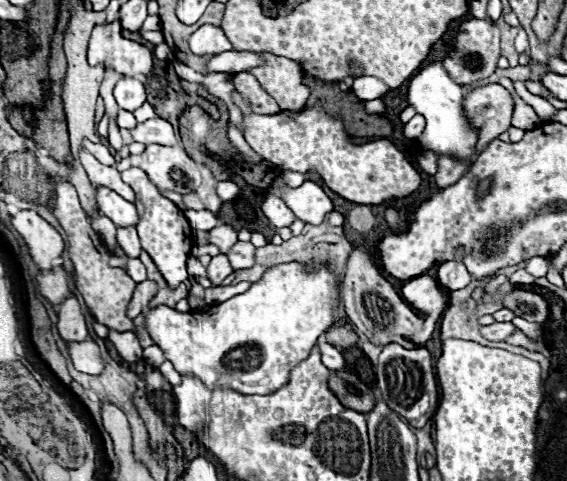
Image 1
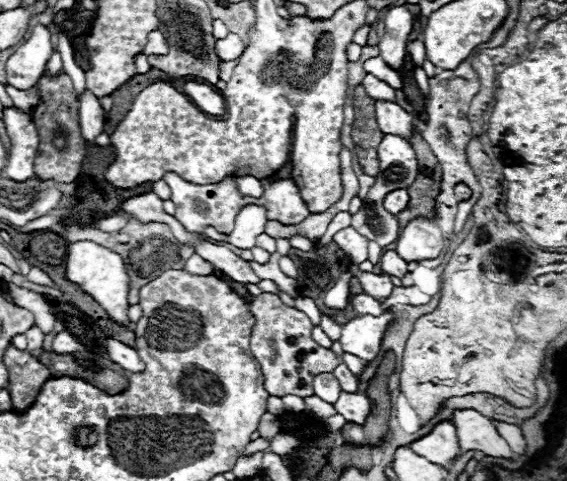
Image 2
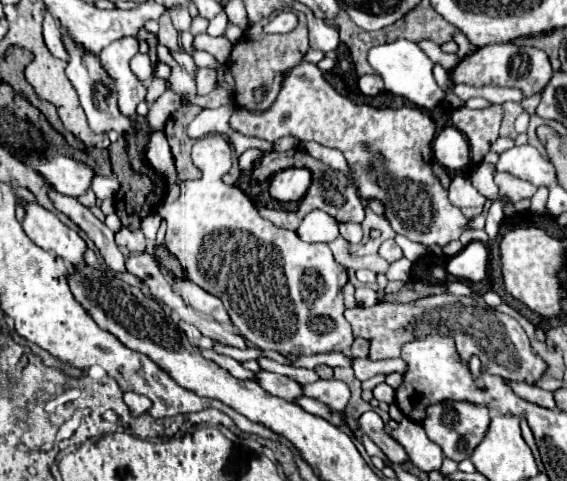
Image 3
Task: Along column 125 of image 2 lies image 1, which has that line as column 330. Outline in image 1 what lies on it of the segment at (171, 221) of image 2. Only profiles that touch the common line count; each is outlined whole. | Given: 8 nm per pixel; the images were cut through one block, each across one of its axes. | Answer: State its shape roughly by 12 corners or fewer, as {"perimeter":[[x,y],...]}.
{"perimeter":[[312,180],[284,202],[306,224],[322,224],[334,208]]}

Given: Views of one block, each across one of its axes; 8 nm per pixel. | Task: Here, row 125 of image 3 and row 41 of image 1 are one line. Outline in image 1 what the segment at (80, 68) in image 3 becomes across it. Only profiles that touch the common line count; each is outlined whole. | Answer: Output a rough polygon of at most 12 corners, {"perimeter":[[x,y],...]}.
{"perimeter":[[94,26],[88,62],[124,76],[148,76],[152,50],[122,36]]}

